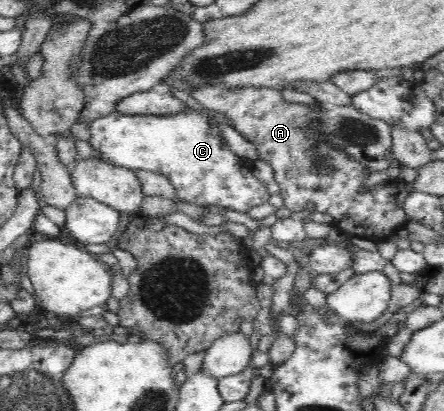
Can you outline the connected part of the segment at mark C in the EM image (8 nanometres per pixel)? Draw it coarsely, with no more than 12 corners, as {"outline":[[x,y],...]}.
{"outline":[[115,110],[98,160],[162,174],[177,197],[247,213],[271,197],[210,115]]}

